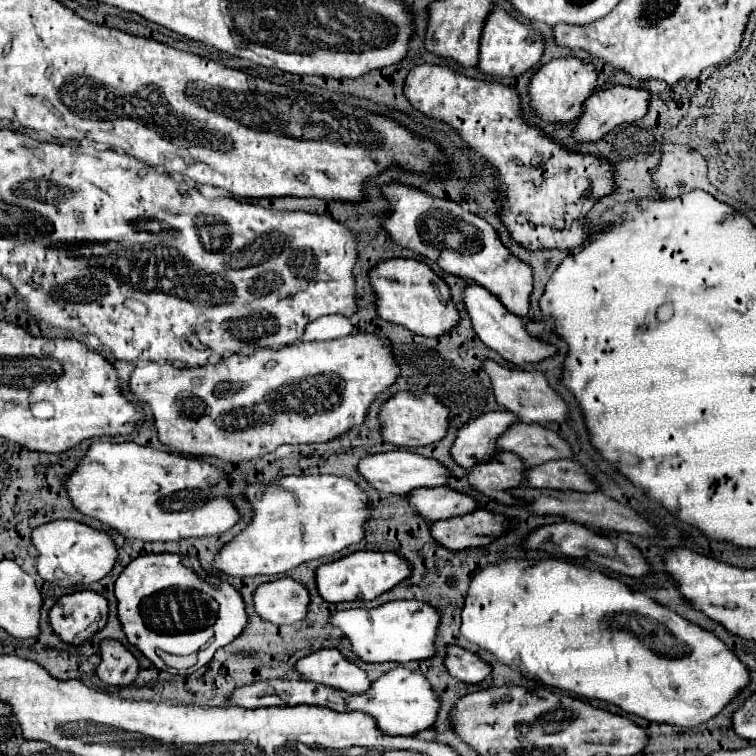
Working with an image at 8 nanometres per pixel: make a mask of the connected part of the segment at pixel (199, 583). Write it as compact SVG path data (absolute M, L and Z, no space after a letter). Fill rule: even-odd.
M145 554L135 558L121 576L115 582L115 596L119 600L119 620L123 624L123 630L133 646L137 646L159 670L169 670L169 666L161 660L157 650L167 654L207 654L213 658L213 654L231 644L247 626L247 612L241 592L231 586L227 580L221 584L209 584L203 580L189 564L185 564L183 556L179 554Z

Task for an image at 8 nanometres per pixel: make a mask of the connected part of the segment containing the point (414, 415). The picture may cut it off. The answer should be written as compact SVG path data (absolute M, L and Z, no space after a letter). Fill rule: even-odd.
M399 392L383 404L381 410L383 420L383 438L395 446L427 446L445 438L449 430L449 408L439 402L433 394L415 394L415 392Z

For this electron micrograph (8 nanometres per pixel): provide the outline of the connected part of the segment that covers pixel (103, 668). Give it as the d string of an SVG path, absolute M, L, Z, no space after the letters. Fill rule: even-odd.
M101 642L101 664L97 666L97 676L101 682L111 686L131 686L139 672L139 660L119 642Z

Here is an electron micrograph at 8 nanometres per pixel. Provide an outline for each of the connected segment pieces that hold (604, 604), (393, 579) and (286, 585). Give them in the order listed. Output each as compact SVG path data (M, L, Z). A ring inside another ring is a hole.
M509 558L485 566L467 590L461 634L493 652L499 662L527 670L527 676L547 686L589 700L603 700L627 714L659 724L699 726L729 706L747 686L749 668L713 632L681 618L645 592L633 592L601 570L589 570L567 560Z
M353 552L331 564L317 568L317 588L327 602L353 602L353 600L375 600L389 592L405 578L411 576L411 562L395 552Z
M293 578L261 584L253 598L257 614L273 624L293 624L303 620L311 602L309 590Z

